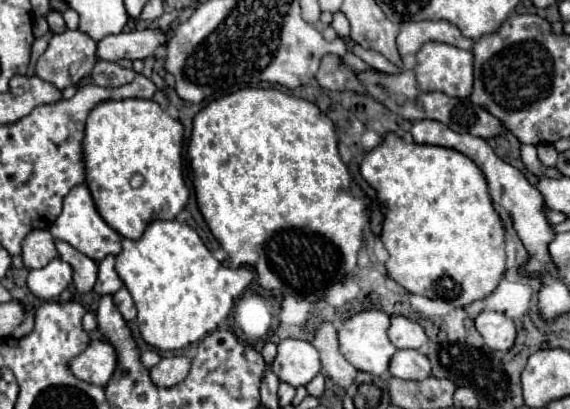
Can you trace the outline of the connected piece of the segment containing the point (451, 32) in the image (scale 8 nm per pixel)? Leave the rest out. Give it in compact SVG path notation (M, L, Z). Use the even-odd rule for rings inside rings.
M406 21L400 25L400 33L396 37L398 53L414 55L428 41L448 43L460 49L472 49L474 41L466 39L452 23L448 21Z

